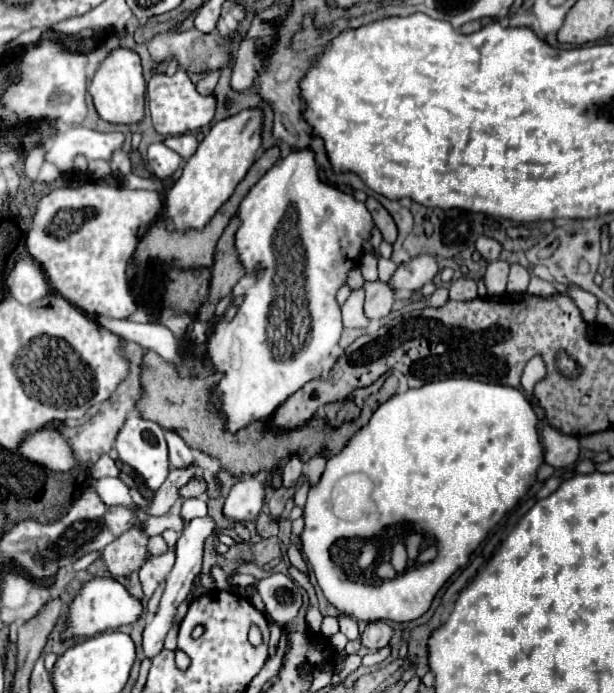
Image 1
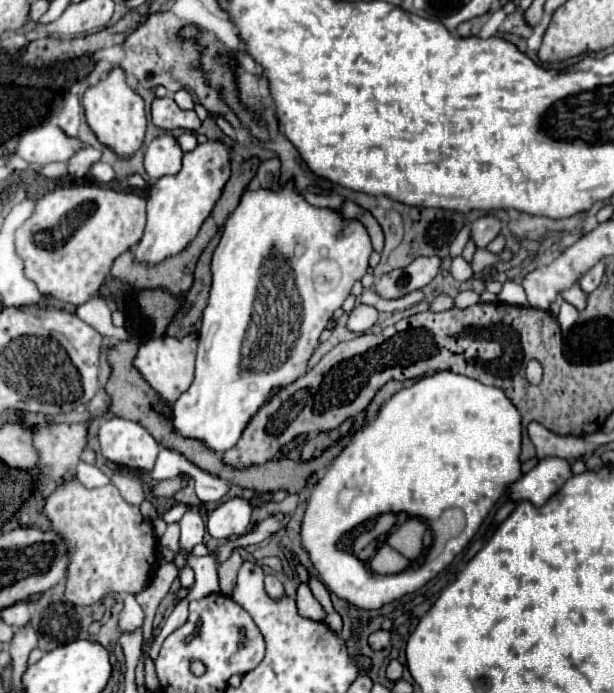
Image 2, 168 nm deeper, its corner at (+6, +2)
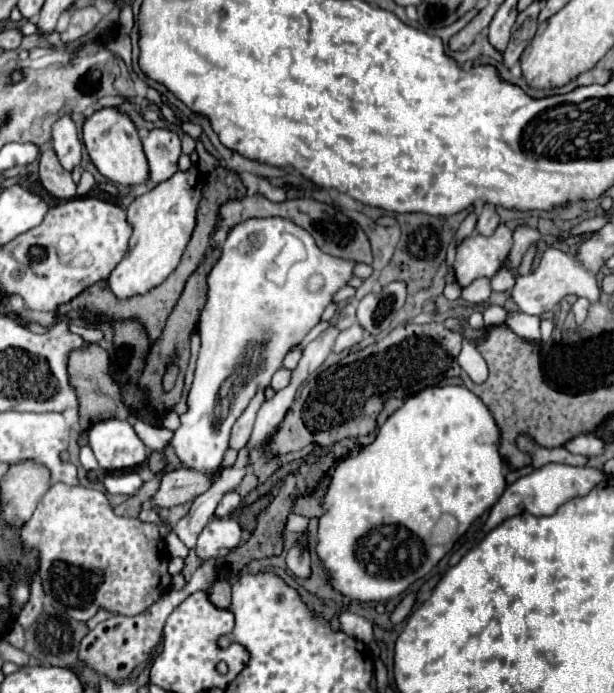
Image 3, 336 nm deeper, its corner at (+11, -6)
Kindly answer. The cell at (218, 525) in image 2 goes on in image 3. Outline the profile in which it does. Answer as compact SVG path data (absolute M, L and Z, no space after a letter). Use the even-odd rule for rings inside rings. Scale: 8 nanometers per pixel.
M214 518L200 532L198 544L196 544L196 554L202 560L226 556L232 548L236 548L240 544L240 538L242 538L242 528L240 528L238 520Z

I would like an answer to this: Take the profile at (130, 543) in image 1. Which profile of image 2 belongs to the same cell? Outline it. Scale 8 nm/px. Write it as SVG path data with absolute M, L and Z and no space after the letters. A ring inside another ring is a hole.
M77 480L63 482L45 500L43 514L51 522L51 530L61 536L67 546L69 566L65 576L65 598L79 606L91 606L113 592L143 592L159 566L159 542L153 524L143 518L139 506L127 504L113 484L101 488L85 488Z

